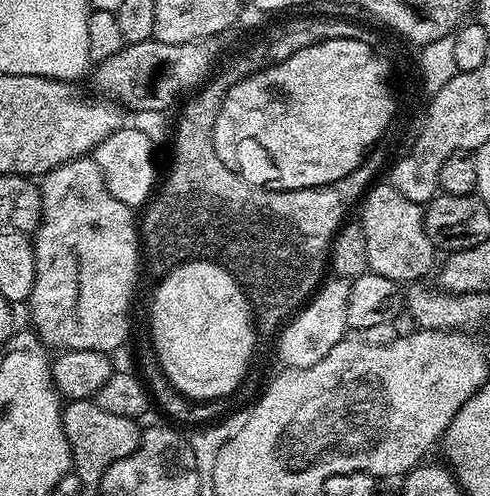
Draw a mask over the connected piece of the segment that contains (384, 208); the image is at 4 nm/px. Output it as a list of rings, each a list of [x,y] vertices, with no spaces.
[[[389,181],[380,182],[371,185],[360,202],[360,225],[364,232],[364,245],[368,248],[369,273],[388,276],[388,280],[399,284],[421,283],[425,279],[422,277],[433,268],[436,253],[424,224],[423,207],[406,196],[400,196]]]

